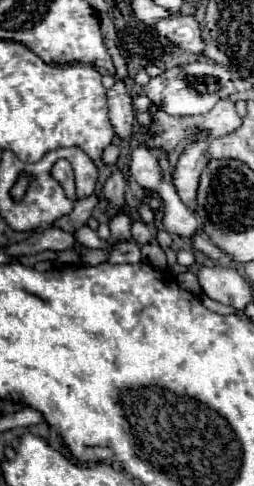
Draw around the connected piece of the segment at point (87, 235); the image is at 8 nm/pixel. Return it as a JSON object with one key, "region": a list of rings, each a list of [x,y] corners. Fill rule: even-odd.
{"region":[[[80,226],[74,234],[75,239],[87,248],[100,249],[105,245],[105,241],[98,237],[98,234],[88,226]]]}

